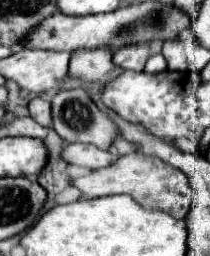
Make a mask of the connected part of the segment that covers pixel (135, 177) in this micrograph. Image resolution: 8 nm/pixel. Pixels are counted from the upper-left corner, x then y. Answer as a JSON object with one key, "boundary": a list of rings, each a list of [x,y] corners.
{"boundary":[[[142,153],[118,157],[116,163],[90,171],[84,177],[72,179],[70,185],[80,189],[82,199],[104,197],[104,195],[112,195],[112,193],[126,193],[142,207],[152,209],[152,211],[164,211],[164,213],[172,215],[174,219],[186,219],[188,211],[190,211],[190,203],[194,201],[194,191],[192,191],[184,171],[180,171],[152,155],[142,155]]]}

